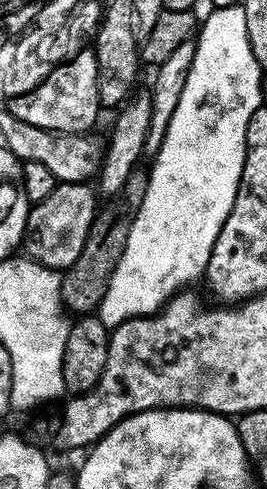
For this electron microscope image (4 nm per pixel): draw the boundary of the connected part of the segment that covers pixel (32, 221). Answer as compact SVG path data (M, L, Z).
M57 182L46 200L35 203L28 211L22 250L38 264L61 272L68 270L82 252L86 236L96 218L98 194L88 182Z

